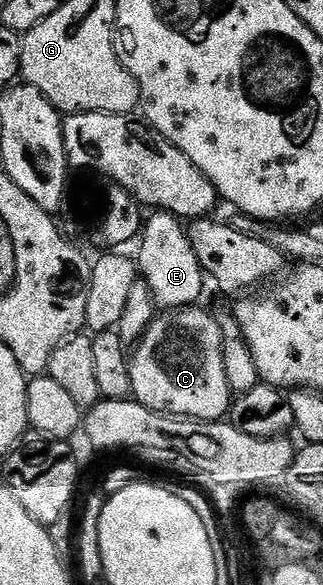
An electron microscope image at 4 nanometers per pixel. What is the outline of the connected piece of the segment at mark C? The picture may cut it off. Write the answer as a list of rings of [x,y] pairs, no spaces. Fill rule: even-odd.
[[[194,305],[192,307],[169,309],[164,313],[158,314],[153,322],[150,323],[148,329],[145,330],[145,335],[141,338],[140,343],[132,348],[129,368],[131,369],[131,385],[133,386],[131,392],[132,398],[136,399],[138,403],[142,403],[147,409],[159,411],[162,415],[183,415],[186,419],[212,419],[214,421],[221,421],[228,416],[231,406],[231,390],[228,385],[227,370],[224,368],[223,337],[221,336],[219,325],[216,324],[212,310],[206,309],[204,311],[201,305]]]

